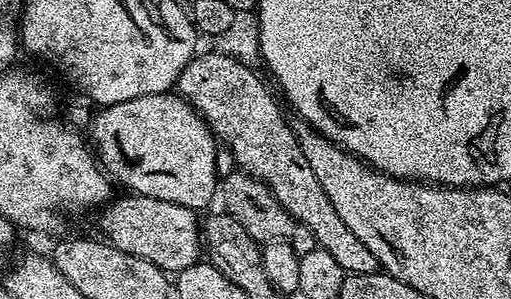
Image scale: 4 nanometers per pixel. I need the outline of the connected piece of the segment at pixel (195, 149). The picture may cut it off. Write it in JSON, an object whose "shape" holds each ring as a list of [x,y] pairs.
{"shape":[[[174,91],[145,94],[129,102],[100,107],[91,121],[89,140],[103,171],[116,185],[124,184],[127,187],[124,189],[134,195],[161,198],[165,202],[177,202],[196,210],[202,210],[214,196],[216,199],[221,184],[215,161],[216,137],[199,116],[199,111]]]}

